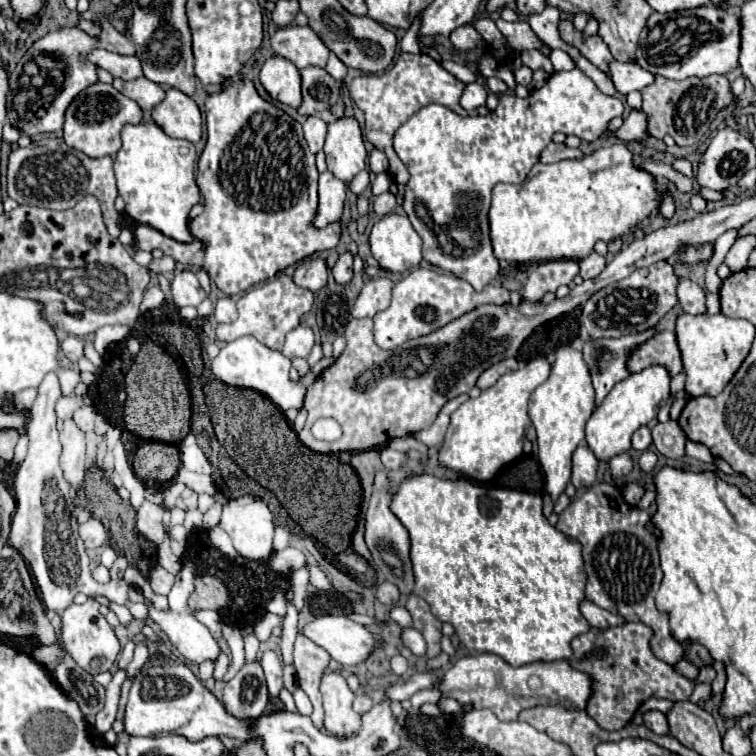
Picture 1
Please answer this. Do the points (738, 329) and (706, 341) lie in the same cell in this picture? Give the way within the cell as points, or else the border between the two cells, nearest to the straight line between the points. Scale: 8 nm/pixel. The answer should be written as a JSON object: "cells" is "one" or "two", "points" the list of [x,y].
{"cells":"one","points":[[722,332]]}

